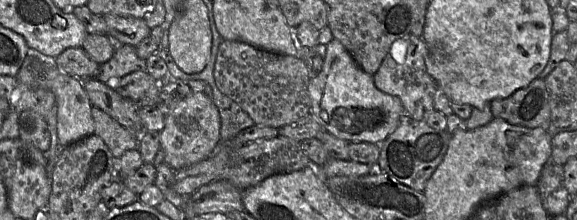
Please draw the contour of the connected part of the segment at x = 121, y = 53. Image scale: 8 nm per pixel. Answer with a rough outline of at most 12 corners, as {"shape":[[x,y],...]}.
{"shape":[[117,45],[100,64],[97,79],[113,86],[137,71],[147,72],[136,47]]}

